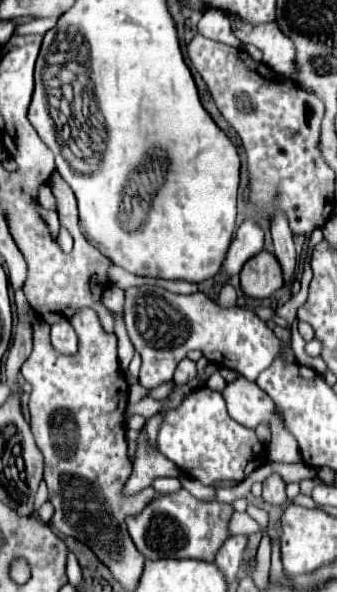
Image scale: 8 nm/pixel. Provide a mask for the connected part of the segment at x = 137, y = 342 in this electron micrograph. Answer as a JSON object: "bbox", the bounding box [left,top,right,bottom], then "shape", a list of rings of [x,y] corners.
{"bbox":[124,286,280,388],"shape":[[[132,286],[124,290],[124,322],[126,322],[126,330],[130,336],[130,342],[134,344],[136,352],[142,358],[142,368],[140,368],[140,384],[146,388],[156,388],[162,382],[172,380],[172,374],[178,366],[178,362],[182,358],[186,358],[186,354],[190,350],[202,350],[202,354],[212,362],[218,364],[220,368],[232,368],[236,370],[240,376],[248,378],[248,380],[256,380],[256,376],[266,370],[274,358],[280,352],[280,340],[274,336],[274,332],[266,326],[264,320],[260,320],[250,308],[240,308],[240,306],[232,306],[232,308],[220,308],[214,300],[210,300],[206,294],[196,292],[190,296],[182,296],[182,294],[174,294],[162,286]]]}

